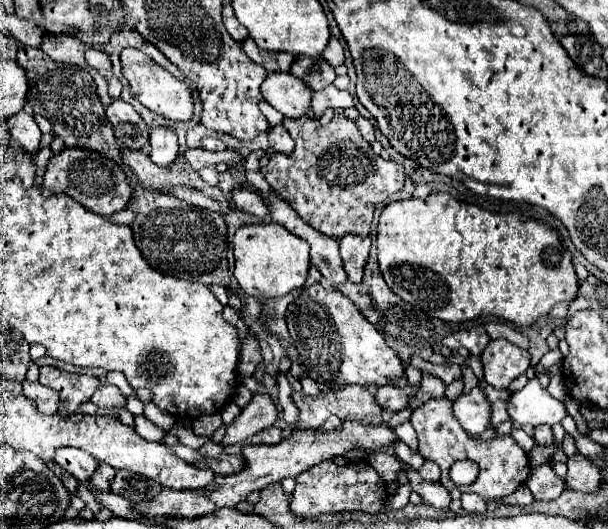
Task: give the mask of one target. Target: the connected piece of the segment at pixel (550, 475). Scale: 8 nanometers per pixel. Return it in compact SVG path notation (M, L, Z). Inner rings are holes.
M551 465L531 469L525 485L537 501L553 501L559 497L559 493L563 493L563 481L555 475Z

